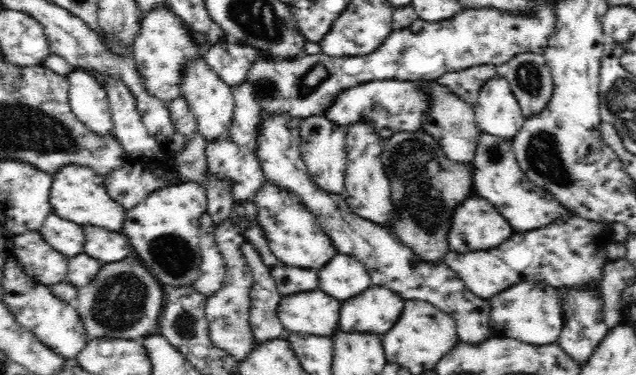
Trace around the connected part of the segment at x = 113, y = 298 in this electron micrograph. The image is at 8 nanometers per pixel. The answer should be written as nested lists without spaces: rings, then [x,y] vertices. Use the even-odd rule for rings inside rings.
[[[129,256],[119,262],[104,264],[97,277],[78,289],[77,297],[70,302],[71,307],[79,313],[88,337],[140,340],[141,336],[149,336],[157,326],[159,314],[162,314],[164,287],[147,268],[143,268],[139,258],[135,260]]]

